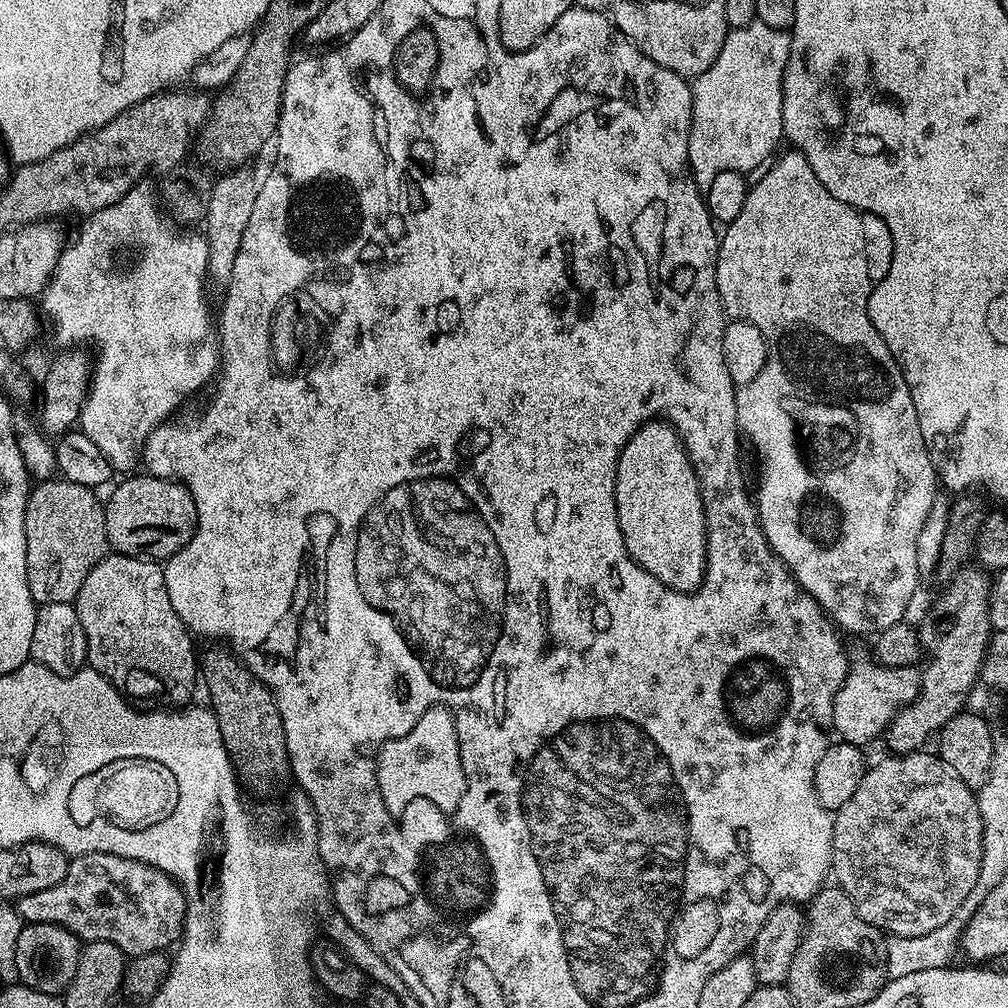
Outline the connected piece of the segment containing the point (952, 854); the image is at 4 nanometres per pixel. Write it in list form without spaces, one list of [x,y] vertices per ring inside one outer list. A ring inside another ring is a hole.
[[[928,750],[919,752],[905,752],[903,754],[888,754],[885,755],[885,760],[880,760],[876,765],[869,767],[864,773],[862,782],[858,786],[858,790],[854,790],[854,794],[850,797],[850,802],[846,802],[846,806],[835,809],[834,819],[832,822],[832,870],[831,875],[834,877],[838,887],[853,900],[854,906],[857,907],[858,914],[862,918],[866,918],[866,922],[870,922],[875,928],[888,936],[921,936],[922,934],[930,934],[930,930],[938,930],[938,926],[944,925],[952,915],[958,911],[958,906],[962,906],[962,902],[966,902],[966,894],[970,894],[971,888],[974,887],[974,882],[978,882],[978,870],[982,866],[982,817],[978,810],[978,802],[976,801],[976,792],[966,786],[963,778],[955,772],[946,761],[941,760],[939,755],[928,753]]]

